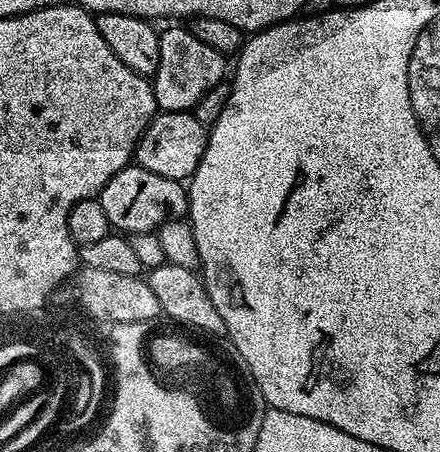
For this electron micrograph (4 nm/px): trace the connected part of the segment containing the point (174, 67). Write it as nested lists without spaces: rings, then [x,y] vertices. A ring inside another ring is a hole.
[[[187,27],[168,28],[160,32],[158,70],[150,83],[156,95],[156,106],[161,112],[187,112],[194,109],[200,99],[225,79],[226,58],[218,50],[198,42]]]

